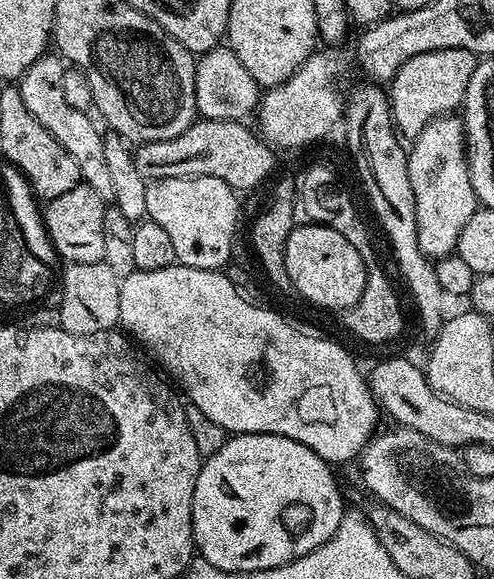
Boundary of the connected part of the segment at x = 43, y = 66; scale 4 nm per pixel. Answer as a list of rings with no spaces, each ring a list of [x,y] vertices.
[[[52,51],[42,54],[18,79],[22,103],[26,103],[26,111],[30,111],[30,115],[34,115],[34,119],[38,119],[38,123],[42,123],[42,127],[46,127],[46,131],[50,131],[50,135],[54,135],[54,139],[58,139],[58,143],[70,151],[74,163],[78,163],[81,182],[94,187],[100,197],[112,199],[114,186],[103,147],[105,134],[99,124],[96,126],[91,121],[88,113],[74,111],[74,107],[66,103],[63,88],[65,76],[66,62],[63,57]]]

